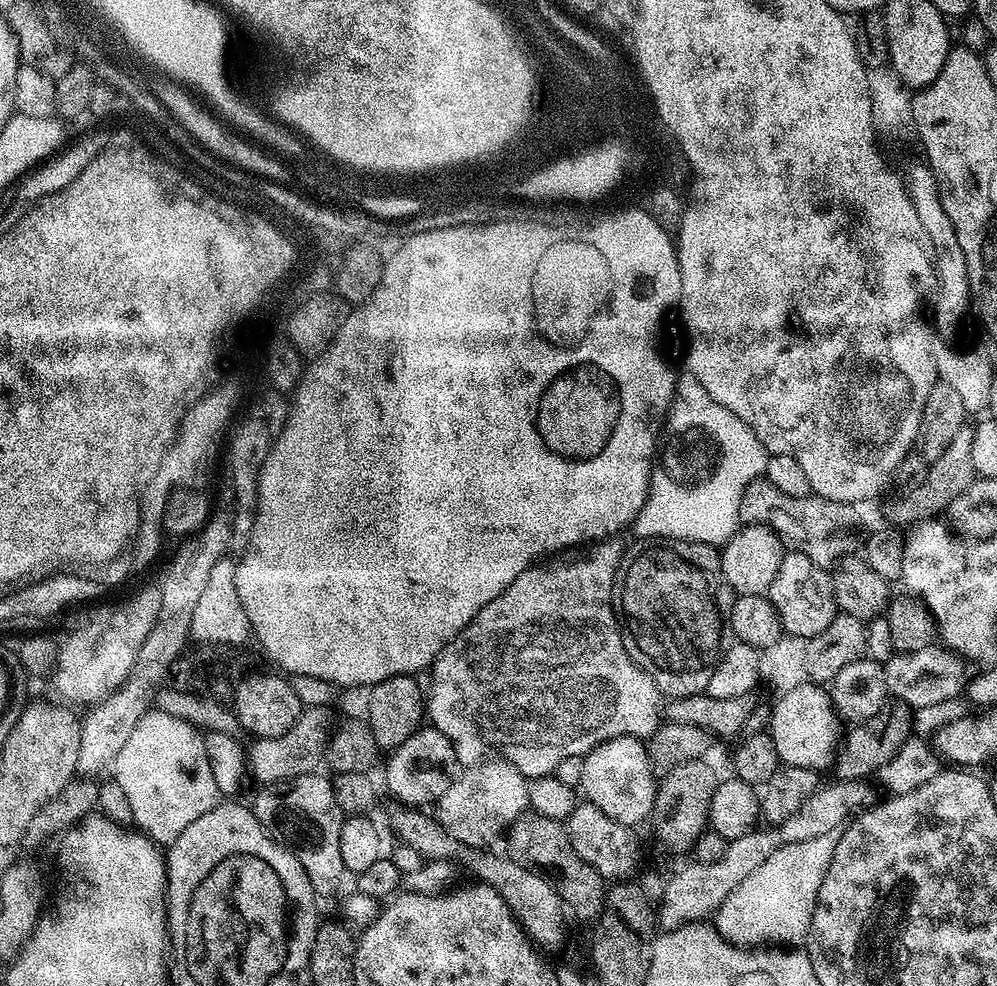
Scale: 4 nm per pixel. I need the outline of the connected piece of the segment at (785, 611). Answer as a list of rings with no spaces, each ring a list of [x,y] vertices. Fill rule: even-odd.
[[[795,550],[785,551],[782,566],[778,566],[778,575],[774,577],[767,597],[776,607],[781,629],[787,635],[789,632],[792,636],[801,636],[804,642],[822,634],[838,615],[829,569],[810,562],[806,554]]]

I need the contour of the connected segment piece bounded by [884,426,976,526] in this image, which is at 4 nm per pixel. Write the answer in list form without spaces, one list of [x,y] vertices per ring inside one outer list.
[[[960,428],[958,434],[954,434],[954,442],[950,442],[950,446],[942,450],[938,459],[929,463],[926,482],[922,482],[918,490],[910,490],[910,494],[905,496],[893,495],[893,500],[884,508],[884,516],[888,519],[885,521],[892,526],[915,526],[947,513],[950,502],[954,502],[954,498],[958,498],[958,494],[962,494],[962,490],[966,490],[966,486],[970,486],[976,476],[974,462],[970,459],[970,442],[974,442],[972,428]]]

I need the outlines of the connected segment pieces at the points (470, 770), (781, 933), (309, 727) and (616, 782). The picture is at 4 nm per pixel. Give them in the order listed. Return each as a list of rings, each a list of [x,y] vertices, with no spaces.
[[[503,758],[485,759],[465,767],[452,781],[450,790],[436,804],[437,823],[471,848],[489,847],[528,808],[528,780]]]
[[[840,832],[821,834],[818,838],[810,838],[810,842],[794,842],[784,844],[754,874],[750,874],[722,902],[722,906],[714,913],[714,927],[723,940],[741,946],[789,946],[807,941],[808,931],[812,928],[812,915],[818,898],[818,890],[822,886],[824,871],[834,858],[834,850],[840,841]]]
[[[305,707],[300,713],[298,722],[290,730],[286,730],[286,734],[265,740],[253,739],[251,741],[252,748],[250,744],[246,752],[251,779],[256,779],[257,785],[267,786],[280,784],[295,776],[307,776],[315,773],[319,769],[316,767],[325,759],[328,742],[334,731],[332,716],[328,712],[330,711],[327,707]]]
[[[619,736],[587,752],[578,788],[583,799],[598,806],[606,818],[614,818],[614,822],[619,824],[637,826],[652,815],[657,783],[658,776],[652,769],[647,743],[635,736]]]

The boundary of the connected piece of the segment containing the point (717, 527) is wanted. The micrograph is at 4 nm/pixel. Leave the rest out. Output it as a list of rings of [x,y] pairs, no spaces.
[[[696,390],[689,396],[682,396],[673,399],[666,413],[660,460],[658,456],[658,463],[650,473],[647,496],[634,521],[634,529],[636,528],[637,532],[635,535],[640,538],[689,540],[723,546],[741,527],[738,502],[742,502],[742,490],[746,490],[752,480],[761,479],[765,475],[770,452],[756,437],[752,427],[742,422],[738,414],[726,410],[726,406],[714,402]]]

